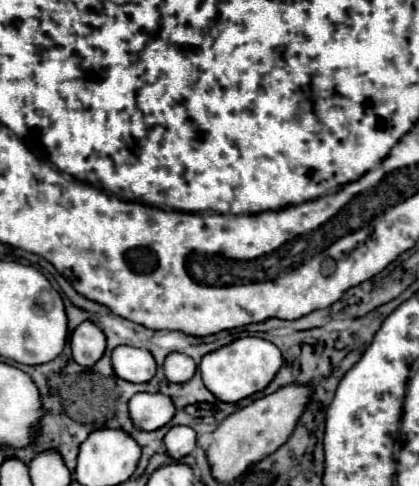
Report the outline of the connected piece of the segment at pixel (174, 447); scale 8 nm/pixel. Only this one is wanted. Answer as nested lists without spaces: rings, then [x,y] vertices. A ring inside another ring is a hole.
[[[176,425],[164,437],[164,453],[172,459],[182,459],[196,449],[196,433],[190,427]]]

